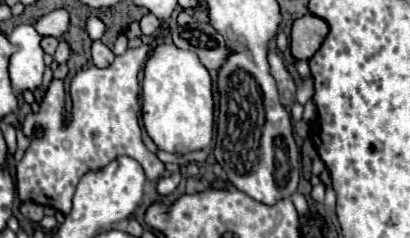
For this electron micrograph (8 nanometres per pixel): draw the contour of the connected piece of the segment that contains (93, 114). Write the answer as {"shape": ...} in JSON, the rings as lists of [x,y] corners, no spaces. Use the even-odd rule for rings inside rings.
{"shape":[[[144,44],[136,50],[126,50],[122,56],[116,56],[116,60],[108,68],[96,68],[92,64],[80,70],[72,80],[70,122],[68,112],[64,110],[64,106],[60,106],[58,80],[52,80],[40,102],[40,110],[36,114],[26,114],[22,122],[22,132],[28,138],[32,138],[34,126],[44,128],[44,136],[34,138],[22,160],[16,164],[16,190],[22,202],[30,200],[68,214],[80,178],[90,170],[106,166],[116,156],[130,156],[138,160],[148,180],[158,180],[162,176],[164,164],[156,154],[148,152],[140,136],[138,73],[144,67],[148,52],[150,46]]]}

